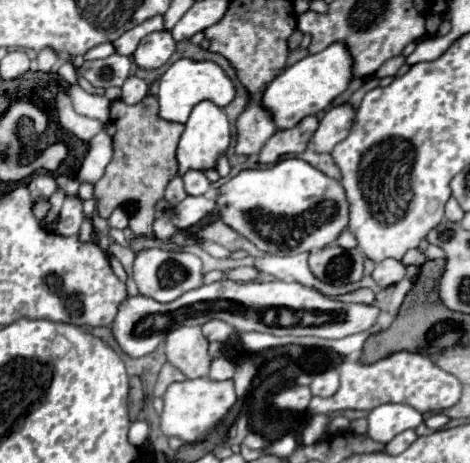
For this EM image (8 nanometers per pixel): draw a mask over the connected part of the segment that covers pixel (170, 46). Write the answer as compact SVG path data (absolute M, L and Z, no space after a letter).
M160 30L160 32L148 34L146 38L142 38L142 42L132 58L140 68L156 70L170 60L174 50L176 50L176 42L174 42L172 34L168 30Z

